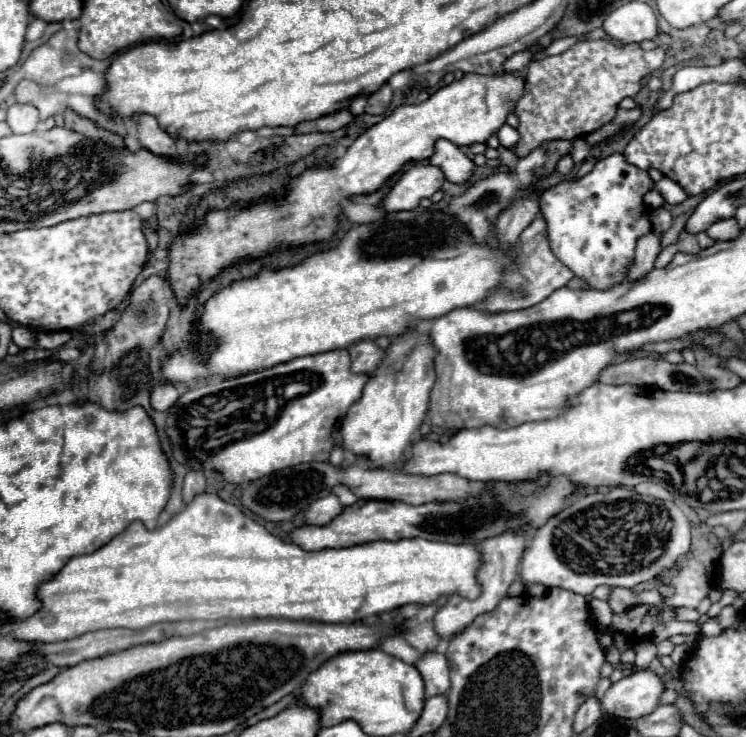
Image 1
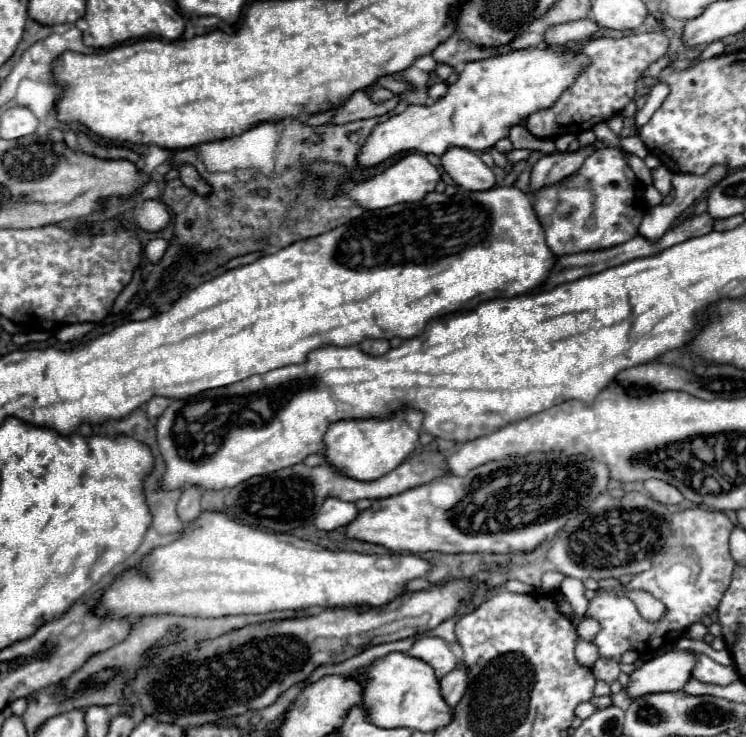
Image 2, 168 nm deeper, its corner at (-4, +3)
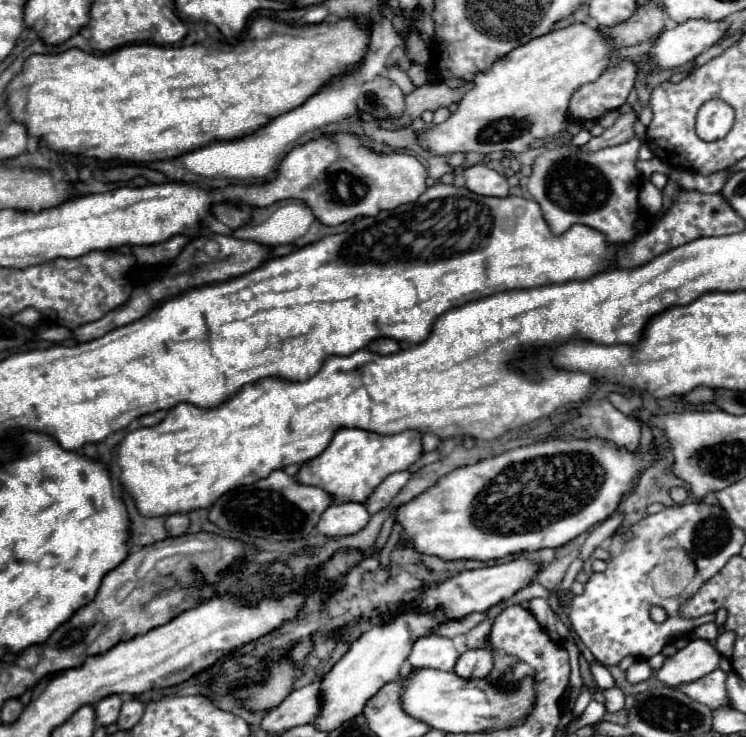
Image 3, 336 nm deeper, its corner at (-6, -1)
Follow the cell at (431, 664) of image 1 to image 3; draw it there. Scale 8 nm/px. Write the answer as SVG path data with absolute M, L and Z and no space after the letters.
M428 635L428 637L420 637L414 643L412 653L406 663L412 665L414 669L430 667L430 669L440 669L440 671L452 671L458 657L460 653L452 645L452 639L442 637L442 635Z

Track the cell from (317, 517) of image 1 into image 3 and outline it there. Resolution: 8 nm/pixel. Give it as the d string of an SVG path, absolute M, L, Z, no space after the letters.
M332 503L320 517L316 531L326 537L342 537L358 533L370 521L370 513L362 503Z

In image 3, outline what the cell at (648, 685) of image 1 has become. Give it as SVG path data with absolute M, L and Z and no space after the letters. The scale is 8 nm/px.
M692 639L684 649L680 649L674 657L668 657L664 667L656 671L660 683L668 687L676 687L682 683L696 681L710 671L718 669L720 663L718 649L706 639Z

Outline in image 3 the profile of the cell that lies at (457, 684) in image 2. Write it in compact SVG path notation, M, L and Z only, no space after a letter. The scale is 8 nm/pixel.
M468 649L460 655L454 673L460 677L486 677L492 669L492 651L490 649Z

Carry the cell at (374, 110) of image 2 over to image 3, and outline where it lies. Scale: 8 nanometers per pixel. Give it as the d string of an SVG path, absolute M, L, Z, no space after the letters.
M428 81L422 87L416 87L408 97L406 97L406 113L402 119L392 119L396 127L402 127L414 119L418 119L426 111L436 111L440 107L450 107L452 103L458 103L466 91L474 87L472 81L462 83L458 89L448 87L444 81Z

